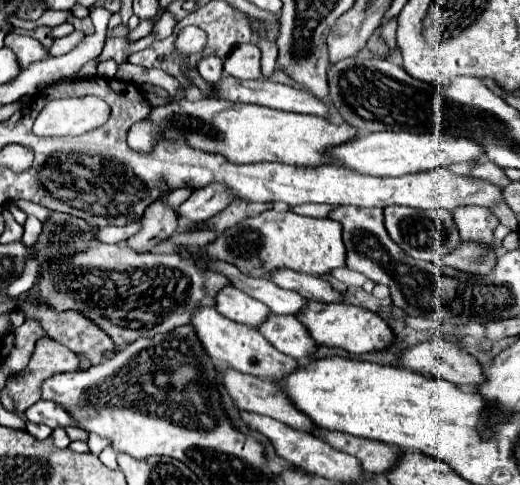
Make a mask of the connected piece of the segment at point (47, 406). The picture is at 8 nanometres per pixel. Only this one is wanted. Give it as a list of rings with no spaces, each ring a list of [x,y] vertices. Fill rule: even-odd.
[[[38,401],[28,409],[28,421],[48,425],[50,429],[56,427],[76,427],[78,423],[72,419],[68,411],[64,411],[62,405],[54,401]]]

